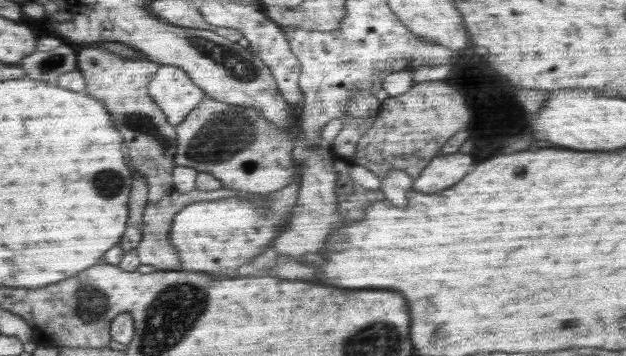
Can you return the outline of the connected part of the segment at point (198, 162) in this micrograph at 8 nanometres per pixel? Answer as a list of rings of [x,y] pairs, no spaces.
[[[206,97],[175,126],[178,145],[174,163],[220,179],[223,185],[250,194],[272,194],[292,182],[294,143],[284,128],[276,128],[258,108]]]

